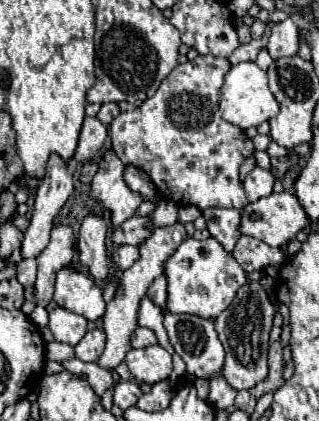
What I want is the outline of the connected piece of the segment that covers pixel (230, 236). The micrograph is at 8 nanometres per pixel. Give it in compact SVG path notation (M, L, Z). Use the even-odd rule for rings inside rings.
M213 208L203 212L207 220L207 230L211 236L225 248L225 252L233 252L241 232L241 212L239 210L225 210L225 208Z

